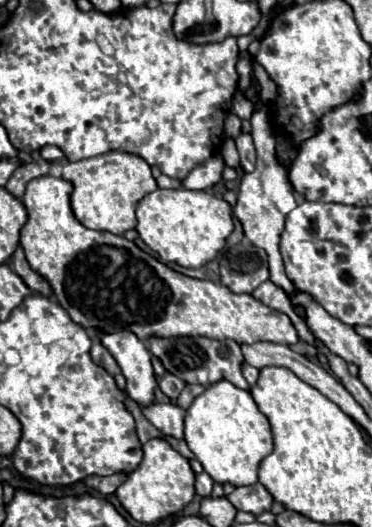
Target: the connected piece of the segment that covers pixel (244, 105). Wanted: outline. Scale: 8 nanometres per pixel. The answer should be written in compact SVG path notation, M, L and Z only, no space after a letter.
M237 92L233 98L233 112L241 118L241 120L249 120L253 114L253 104L245 98L243 92Z

